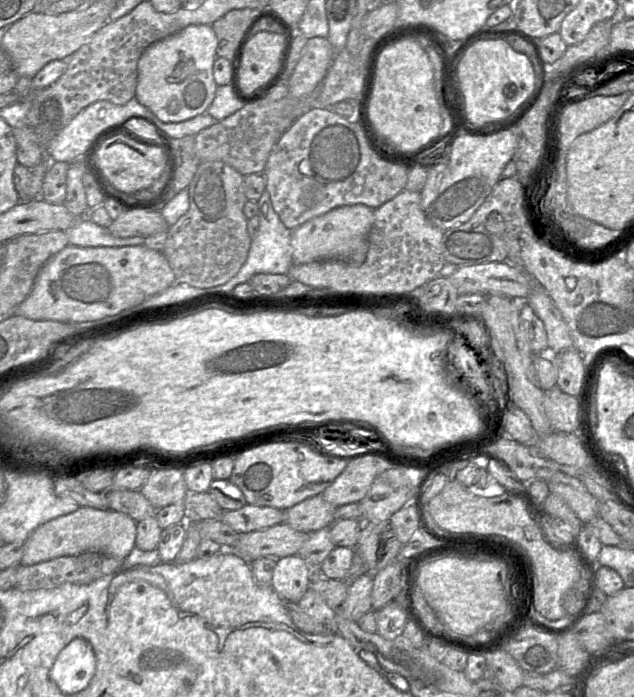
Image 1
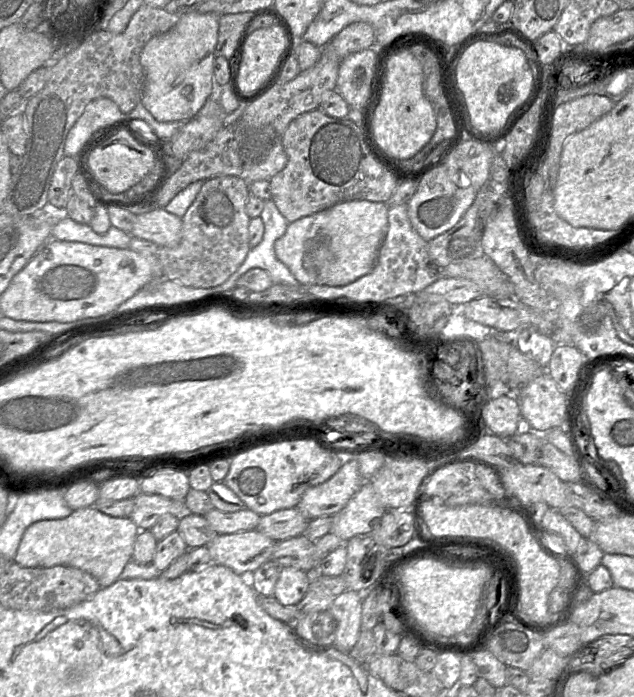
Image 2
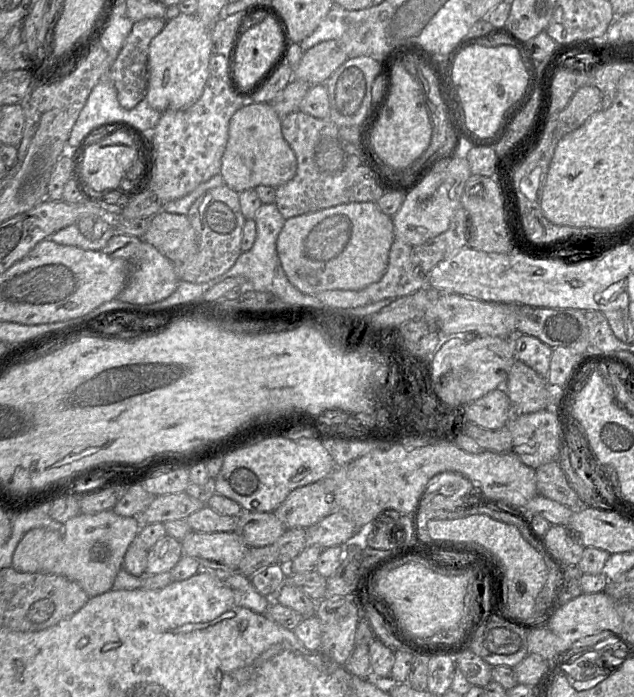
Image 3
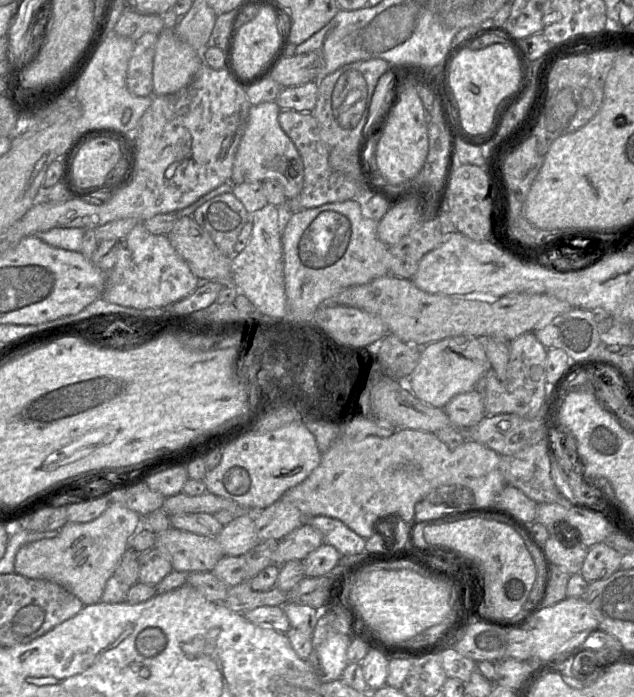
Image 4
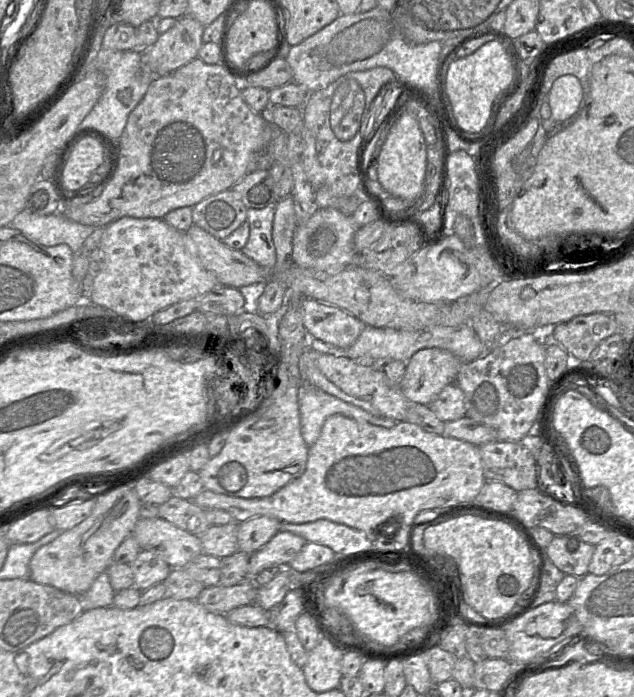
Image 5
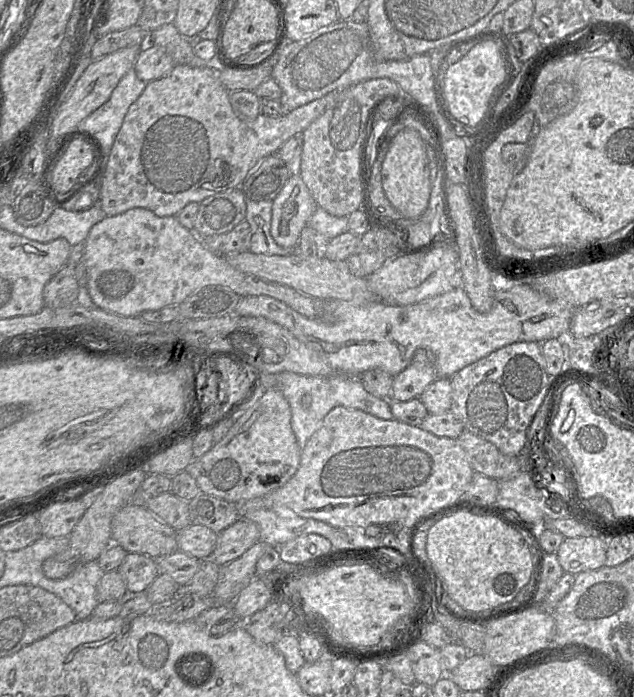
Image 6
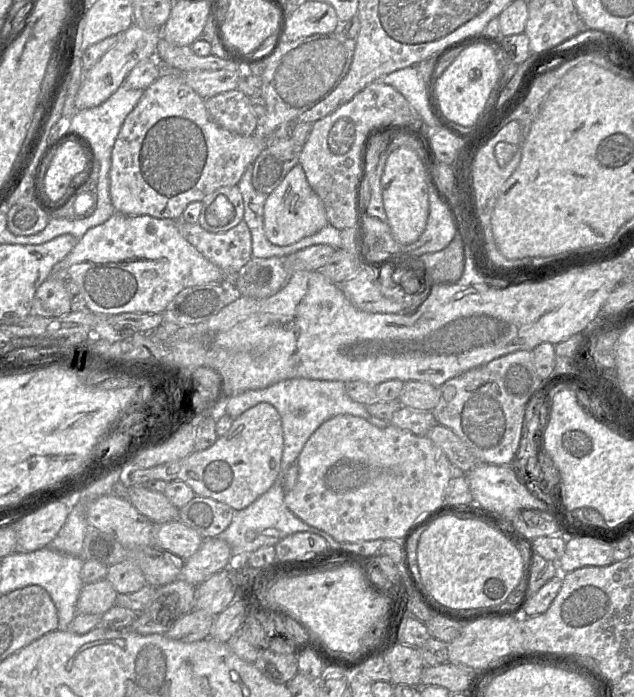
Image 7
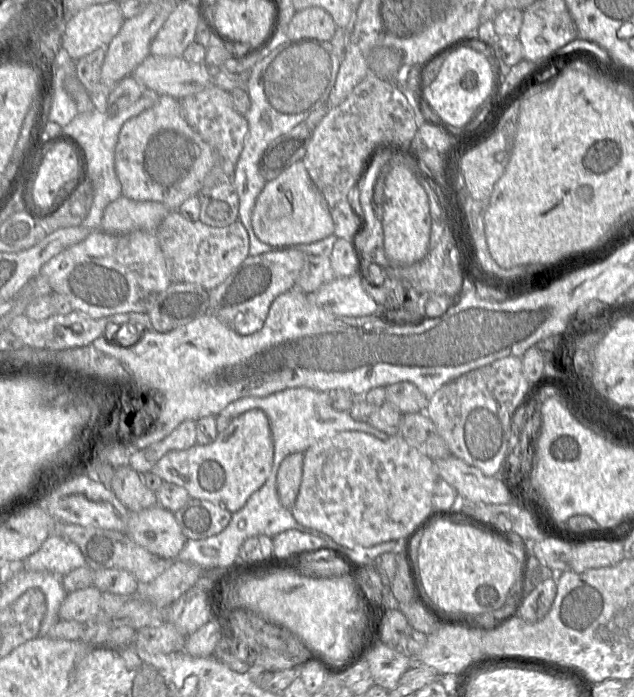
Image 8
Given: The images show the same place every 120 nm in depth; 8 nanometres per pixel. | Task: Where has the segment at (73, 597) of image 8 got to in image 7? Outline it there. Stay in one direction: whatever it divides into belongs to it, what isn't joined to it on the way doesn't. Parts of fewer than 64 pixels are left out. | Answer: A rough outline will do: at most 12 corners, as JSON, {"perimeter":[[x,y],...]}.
{"perimeter":[[107,579],[85,584],[77,614],[103,615],[117,595]]}

